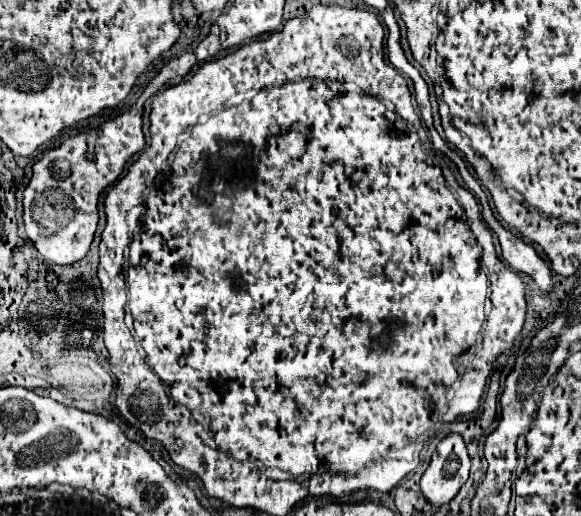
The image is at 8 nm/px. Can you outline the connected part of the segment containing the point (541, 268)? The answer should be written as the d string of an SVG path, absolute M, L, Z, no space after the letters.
M476 192L474 196L480 200L483 220L486 220L486 224L490 226L492 232L496 232L496 236L500 240L500 246L502 246L502 258L510 264L510 268L516 270L516 272L524 272L530 278L534 278L534 282L538 284L538 288L542 292L546 292L546 294L552 292L554 290L554 280L552 280L552 274L550 274L550 268L546 266L546 262L536 254L536 250L530 244L526 244L524 240L510 234L494 218L484 192Z

